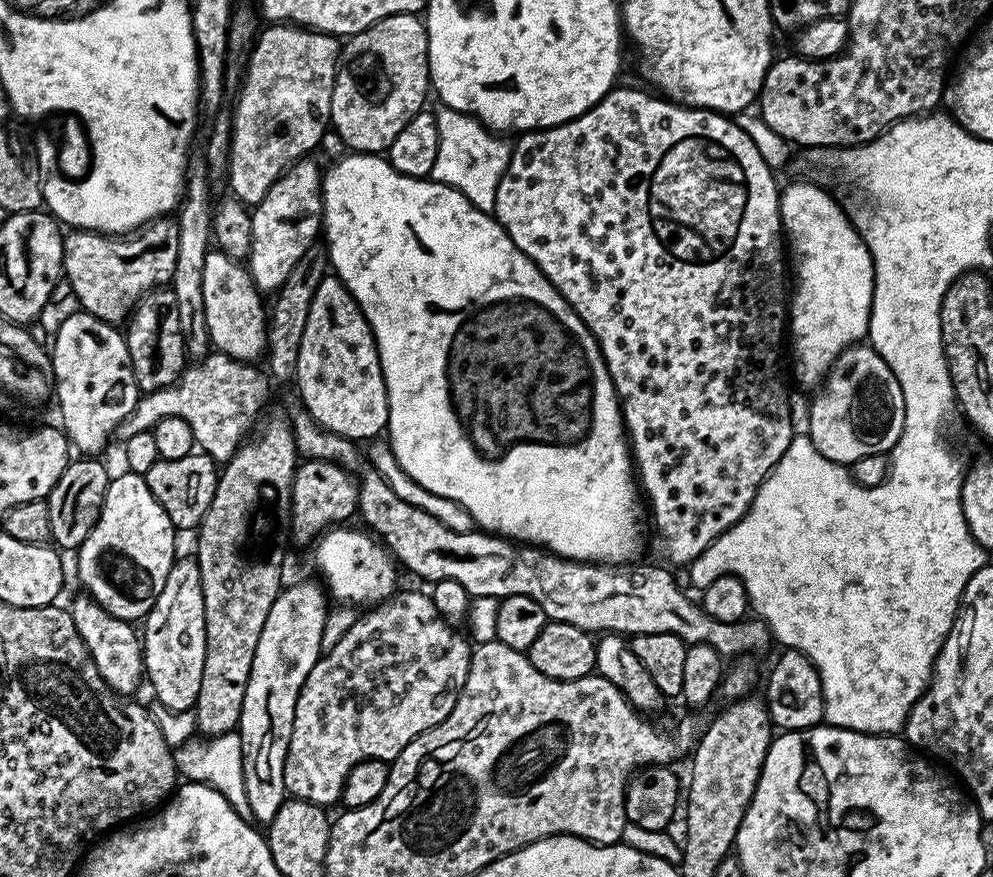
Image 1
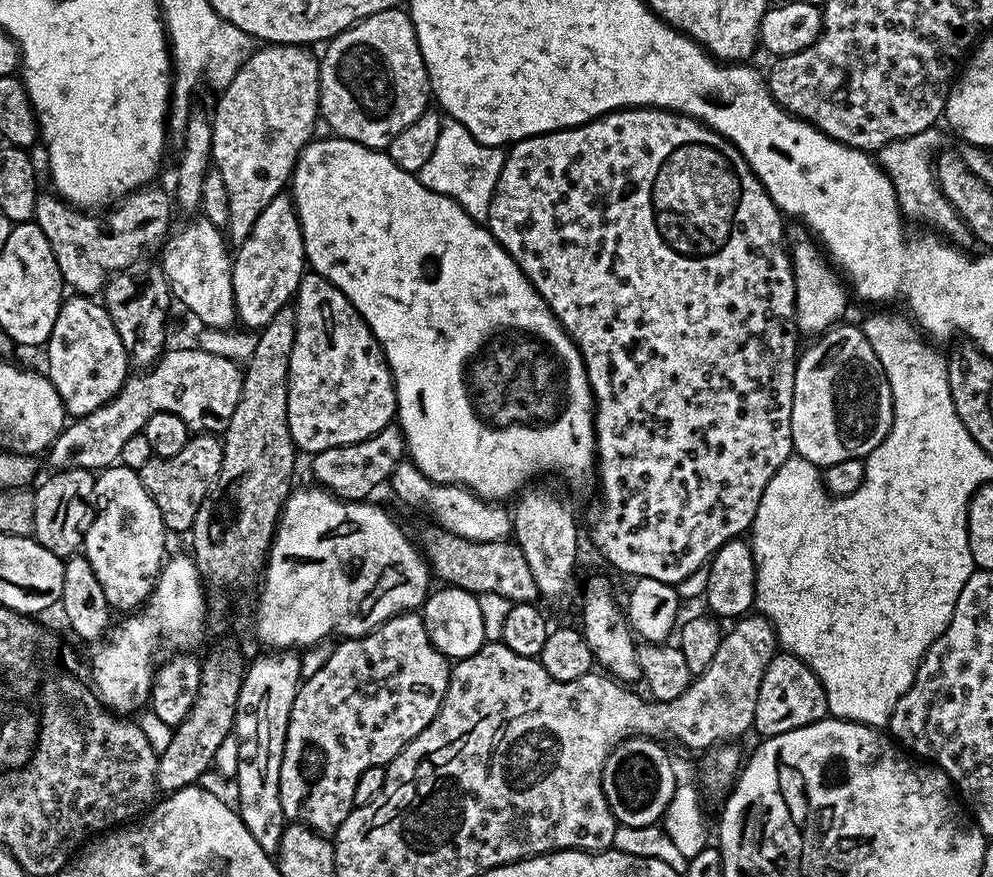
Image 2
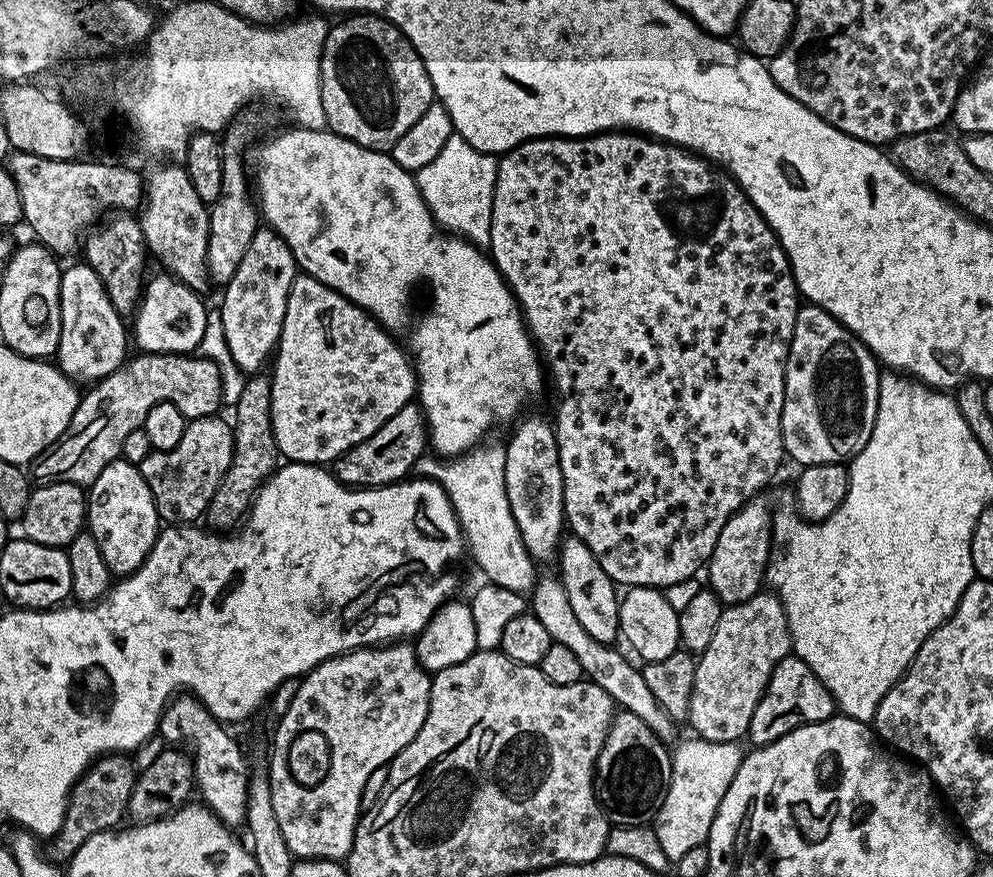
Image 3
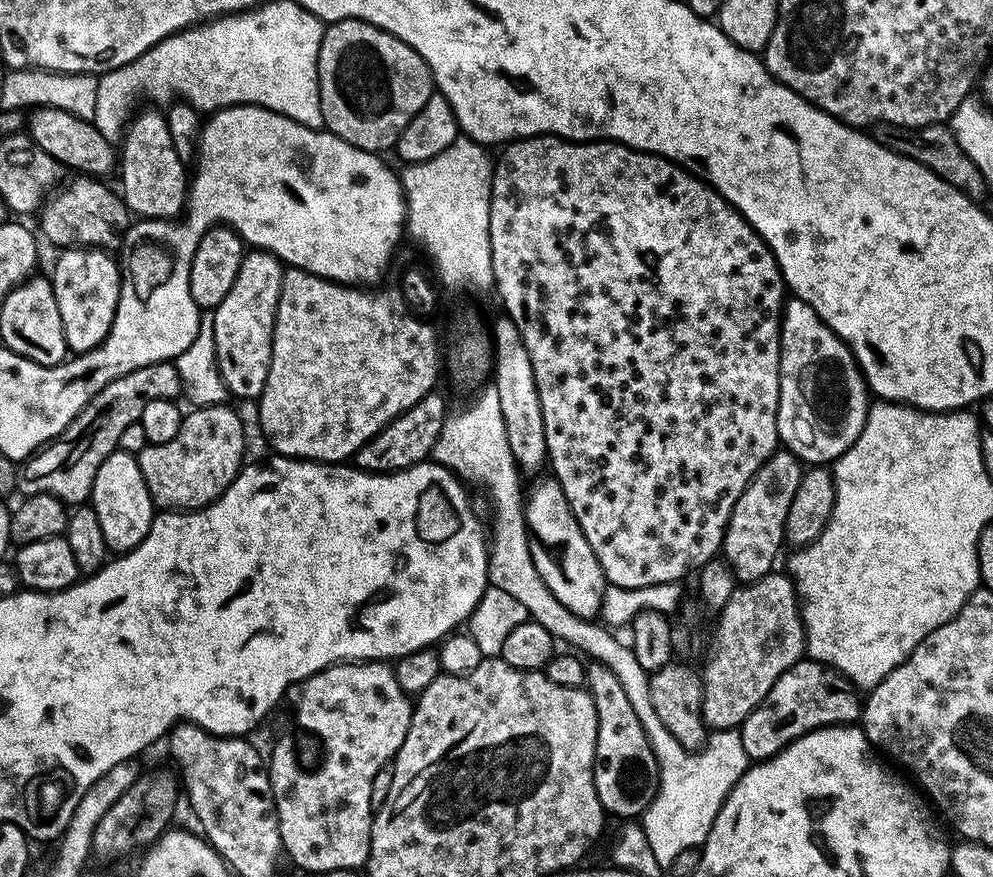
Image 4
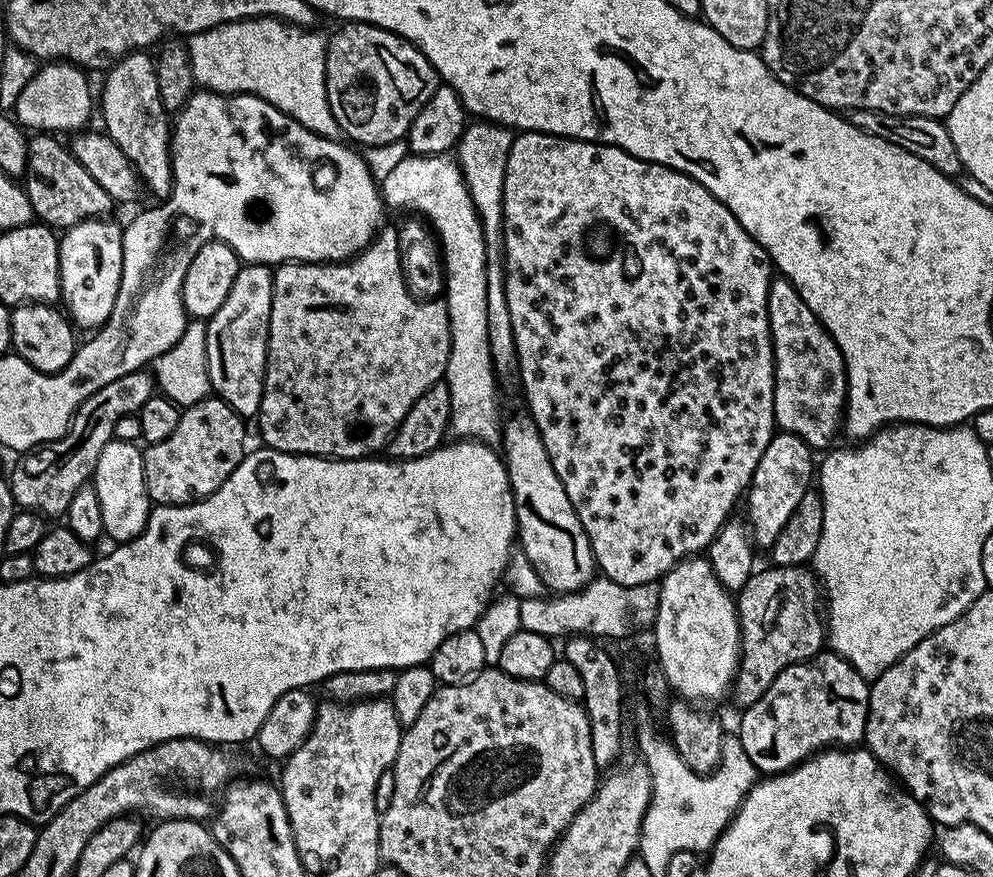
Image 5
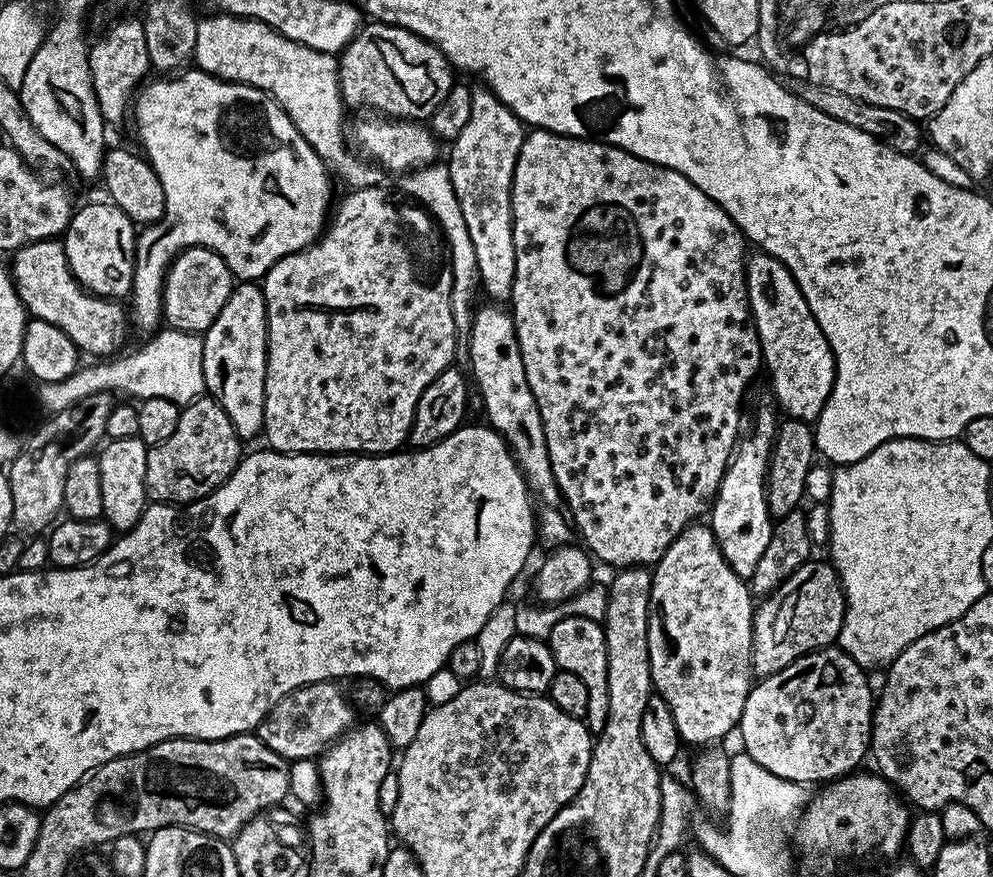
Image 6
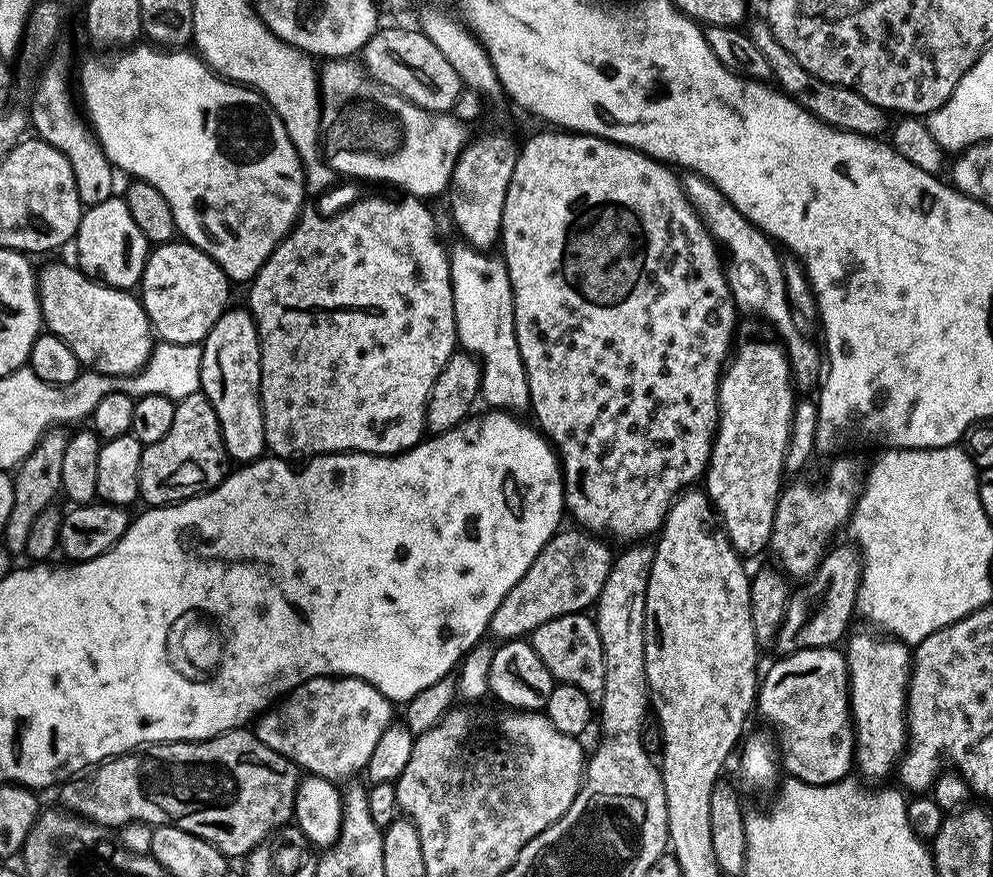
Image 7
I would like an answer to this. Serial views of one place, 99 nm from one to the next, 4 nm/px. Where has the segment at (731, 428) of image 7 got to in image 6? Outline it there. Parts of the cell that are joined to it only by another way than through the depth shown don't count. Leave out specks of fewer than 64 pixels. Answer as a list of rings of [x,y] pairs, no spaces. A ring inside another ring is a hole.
[[[768,408],[757,410],[752,432],[745,431],[741,435],[710,509],[710,527],[722,558],[726,558],[726,566],[745,582],[751,581],[754,569],[770,543],[774,523],[768,508],[768,461],[772,459],[772,442],[778,427],[778,416],[773,412]]]

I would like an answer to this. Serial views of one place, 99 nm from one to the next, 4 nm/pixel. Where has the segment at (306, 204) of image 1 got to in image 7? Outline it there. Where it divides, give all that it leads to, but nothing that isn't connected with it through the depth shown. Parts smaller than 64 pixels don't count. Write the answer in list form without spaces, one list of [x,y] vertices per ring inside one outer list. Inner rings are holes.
[[[229,307],[203,340],[200,391],[214,406],[229,461],[246,465],[265,455],[264,411],[260,405],[260,339],[256,320],[247,307]]]

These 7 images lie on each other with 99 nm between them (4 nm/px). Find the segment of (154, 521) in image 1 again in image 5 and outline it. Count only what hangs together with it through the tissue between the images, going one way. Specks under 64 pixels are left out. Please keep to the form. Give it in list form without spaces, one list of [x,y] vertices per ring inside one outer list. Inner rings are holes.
[[[113,438],[106,446],[102,446],[102,454],[98,454],[96,470],[92,473],[91,487],[96,489],[98,503],[102,505],[102,526],[104,536],[112,542],[127,542],[140,536],[148,521],[150,501],[146,482],[144,481],[144,454],[139,443],[131,440],[118,440]]]

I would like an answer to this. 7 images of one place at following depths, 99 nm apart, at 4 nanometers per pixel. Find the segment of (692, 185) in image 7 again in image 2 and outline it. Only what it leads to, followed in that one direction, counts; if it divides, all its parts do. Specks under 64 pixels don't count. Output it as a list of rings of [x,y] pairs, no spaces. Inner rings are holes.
[[[841,322],[823,333],[808,349],[799,353],[794,374],[794,406],[790,410],[790,434],[795,455],[821,469],[846,458],[867,458],[890,434],[894,422],[894,406],[890,382],[878,362],[878,354],[864,336],[863,327]]]

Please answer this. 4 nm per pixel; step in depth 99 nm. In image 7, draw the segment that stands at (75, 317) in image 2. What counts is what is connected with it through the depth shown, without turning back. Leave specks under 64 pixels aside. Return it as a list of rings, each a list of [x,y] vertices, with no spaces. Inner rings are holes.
[[[114,194],[98,206],[84,208],[80,214],[80,225],[76,231],[74,249],[80,271],[100,281],[108,288],[132,290],[137,287],[144,273],[144,262],[148,259],[150,245],[142,230],[130,214],[127,199]]]

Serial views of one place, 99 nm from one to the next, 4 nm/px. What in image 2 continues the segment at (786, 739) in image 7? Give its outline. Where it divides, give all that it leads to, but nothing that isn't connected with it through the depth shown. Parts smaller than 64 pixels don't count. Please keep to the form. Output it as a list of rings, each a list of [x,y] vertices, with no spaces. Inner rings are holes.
[[[780,650],[766,666],[766,674],[762,674],[762,686],[758,686],[758,706],[754,706],[754,728],[760,731],[761,737],[786,734],[790,730],[798,730],[802,726],[810,726],[814,722],[825,719],[829,715],[828,703],[822,682],[797,656]]]

